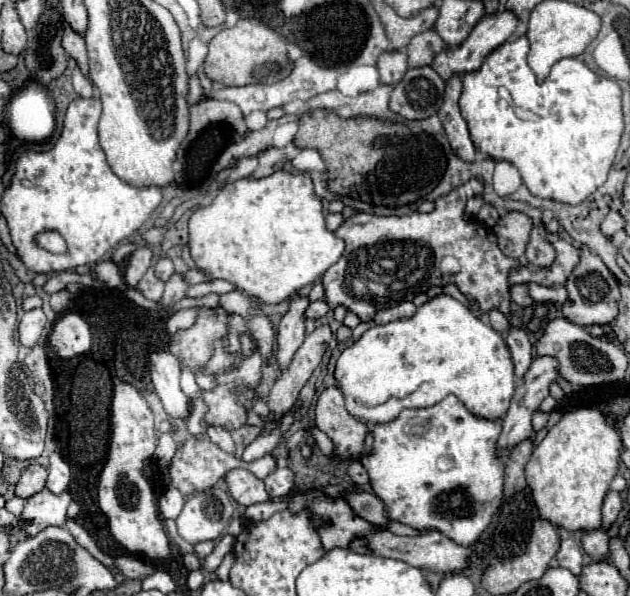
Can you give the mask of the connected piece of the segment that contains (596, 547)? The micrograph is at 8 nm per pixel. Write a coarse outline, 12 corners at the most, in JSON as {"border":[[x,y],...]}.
{"border":[[585,530],[581,544],[593,560],[609,556],[609,536]]}

